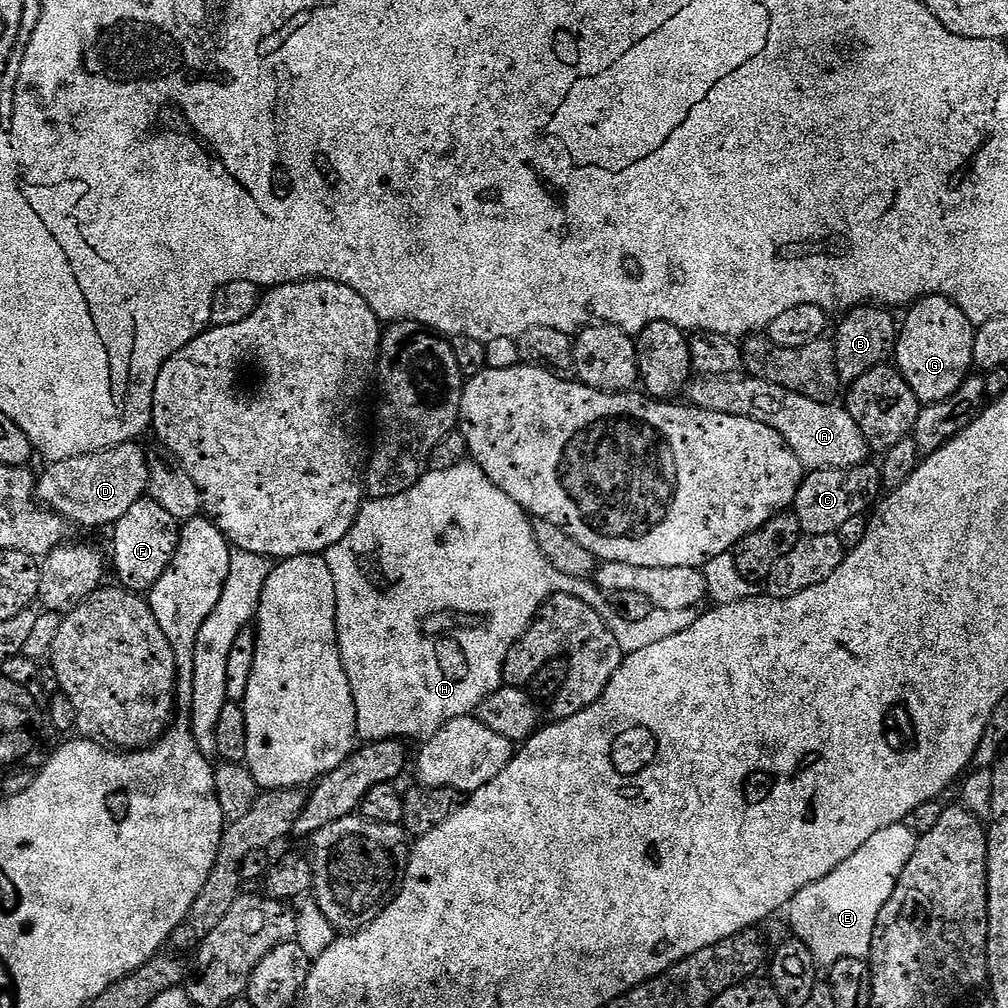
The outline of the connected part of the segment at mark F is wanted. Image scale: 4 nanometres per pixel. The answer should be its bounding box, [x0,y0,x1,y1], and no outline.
[110,498,181,594]

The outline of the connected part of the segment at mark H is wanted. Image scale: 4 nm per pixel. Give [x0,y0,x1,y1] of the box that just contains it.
[323,462,610,742]

